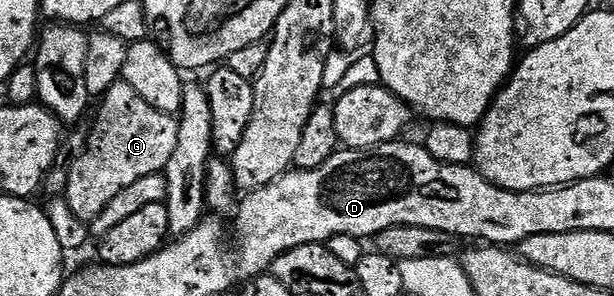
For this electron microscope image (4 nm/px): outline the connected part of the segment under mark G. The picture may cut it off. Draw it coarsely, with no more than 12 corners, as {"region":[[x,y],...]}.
{"region":[[119,80],[101,95],[68,208],[87,224],[162,174],[178,118]]}

